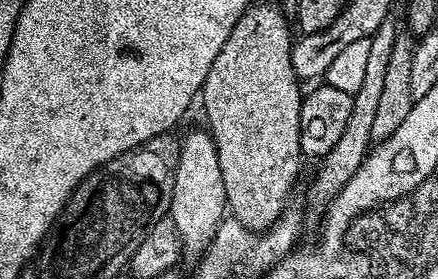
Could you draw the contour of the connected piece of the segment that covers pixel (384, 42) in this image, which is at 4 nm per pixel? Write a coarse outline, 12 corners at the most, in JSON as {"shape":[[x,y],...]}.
{"shape":[[395,19],[370,40],[350,122],[319,161],[312,200],[332,200],[368,157],[370,129],[398,35]]}

